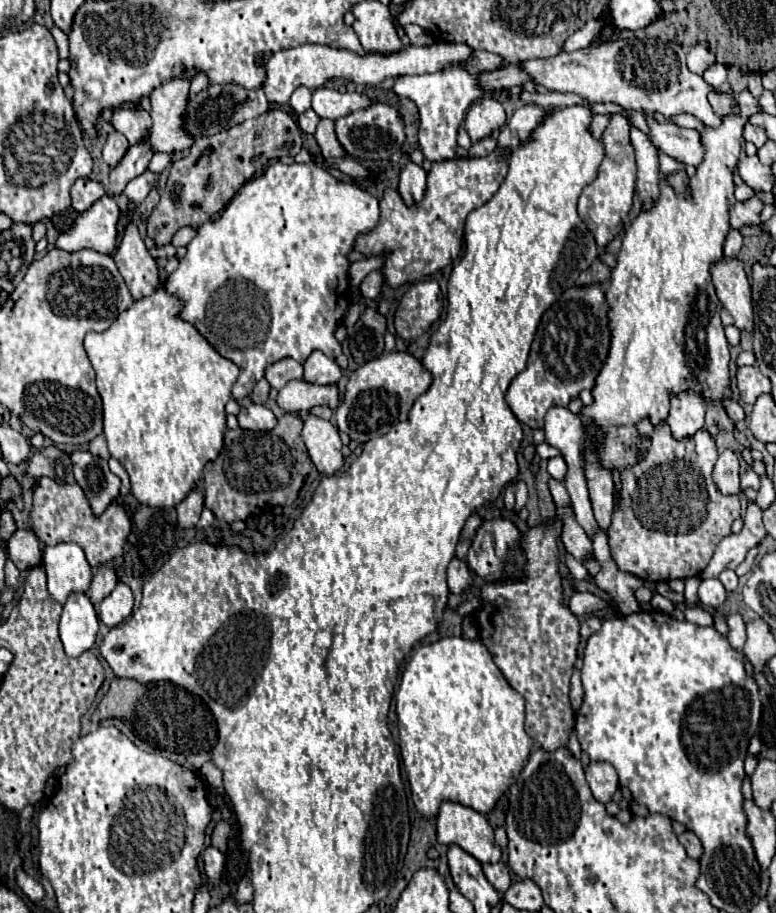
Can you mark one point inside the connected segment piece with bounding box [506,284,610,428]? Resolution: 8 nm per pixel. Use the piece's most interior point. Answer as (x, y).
(578, 323)

